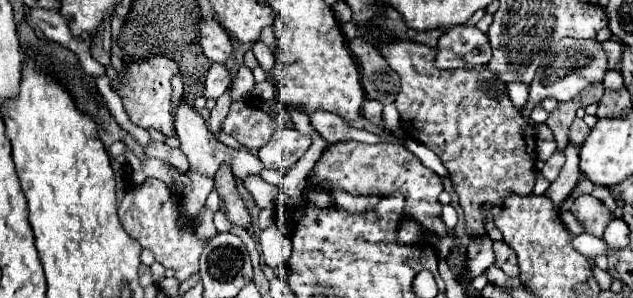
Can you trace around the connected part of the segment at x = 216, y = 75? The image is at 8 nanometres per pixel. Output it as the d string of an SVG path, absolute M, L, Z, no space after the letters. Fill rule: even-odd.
M214 63L206 75L206 85L204 85L204 99L218 99L230 85L230 75L224 65Z

